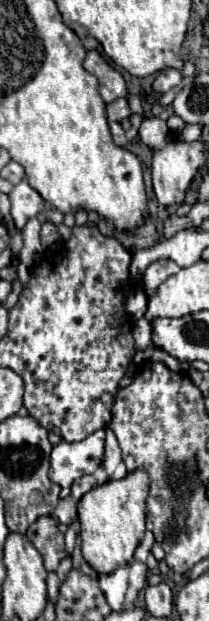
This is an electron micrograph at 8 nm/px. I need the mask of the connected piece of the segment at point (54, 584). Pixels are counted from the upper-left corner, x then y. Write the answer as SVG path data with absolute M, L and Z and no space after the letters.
M49 573L49 577L47 577L47 587L49 587L49 599L51 599L51 603L55 605L57 599L59 599L59 589L61 589L61 581L59 581L59 577L57 577L55 573Z

